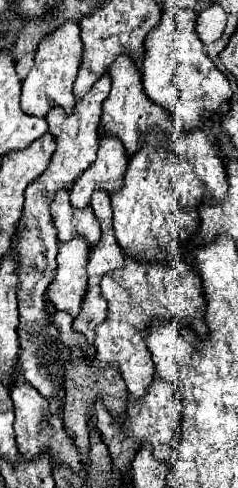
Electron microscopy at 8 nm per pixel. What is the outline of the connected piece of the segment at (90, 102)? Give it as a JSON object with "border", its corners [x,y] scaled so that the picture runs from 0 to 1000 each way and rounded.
{"border":[[[433,154],[391,182],[315,215],[307,236],[282,236],[265,223],[214,223],[197,232],[206,273],[223,277],[239,305],[214,322],[206,342],[172,363],[155,363],[105,387],[97,436],[80,449],[88,461],[88,494],[71,494],[71,527],[88,527],[88,543],[71,543],[71,559],[88,559],[88,600],[71,600],[80,625],[80,666],[71,686],[88,699],[80,748],[97,777],[155,797],[206,822],[206,846],[248,846],[256,822],[273,814],[273,752],[298,744],[298,715],[239,691],[239,666],[223,666],[214,645],[189,641],[189,592],[231,572],[231,523],[239,523],[239,473],[214,465],[206,416],[231,395],[307,383],[307,371],[391,338],[416,305],[416,248],[424,248],[424,215],[458,195],[466,162]]]}

